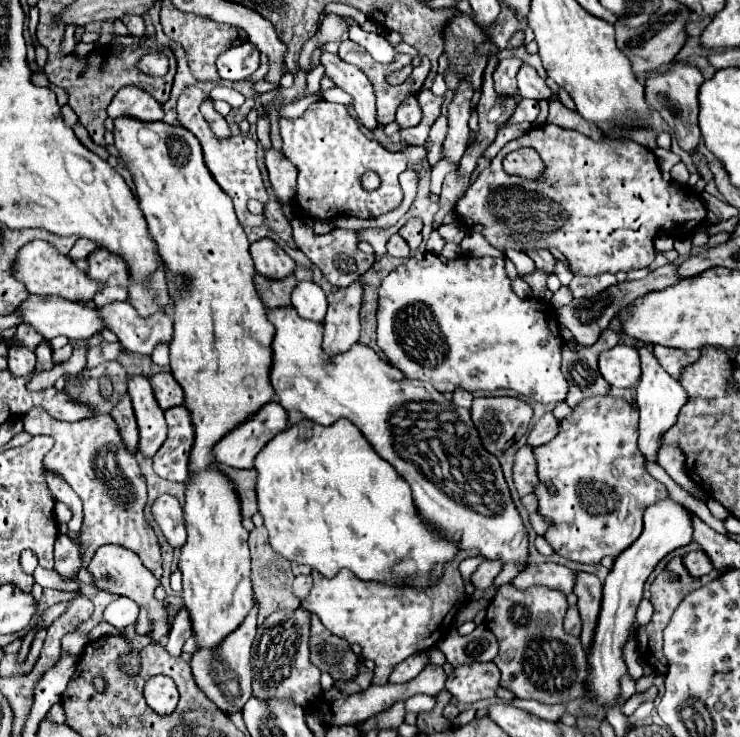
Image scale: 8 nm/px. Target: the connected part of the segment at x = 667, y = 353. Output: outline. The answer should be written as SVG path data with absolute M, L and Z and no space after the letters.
M654 346L654 356L670 376L676 376L676 380L680 380L682 370L700 358L700 350L678 350L678 348Z

